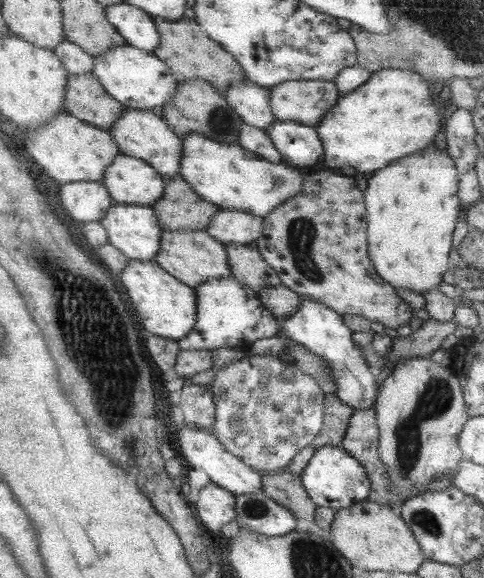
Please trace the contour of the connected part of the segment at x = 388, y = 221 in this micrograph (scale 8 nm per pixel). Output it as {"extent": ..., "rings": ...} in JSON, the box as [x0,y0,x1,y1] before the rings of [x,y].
{"extent":[366,143,465,295],"rings":[[[431,143],[427,148],[414,152],[397,159],[386,169],[376,171],[374,174],[367,176],[366,203],[368,206],[368,241],[370,244],[370,257],[376,266],[377,274],[389,282],[393,288],[407,289],[417,294],[423,295],[429,290],[438,289],[438,284],[443,282],[443,274],[450,269],[449,254],[453,246],[453,232],[457,228],[459,217],[464,216],[465,207],[459,198],[460,192],[460,172],[458,171],[456,160],[450,155],[448,149],[437,148],[437,144]]]}

